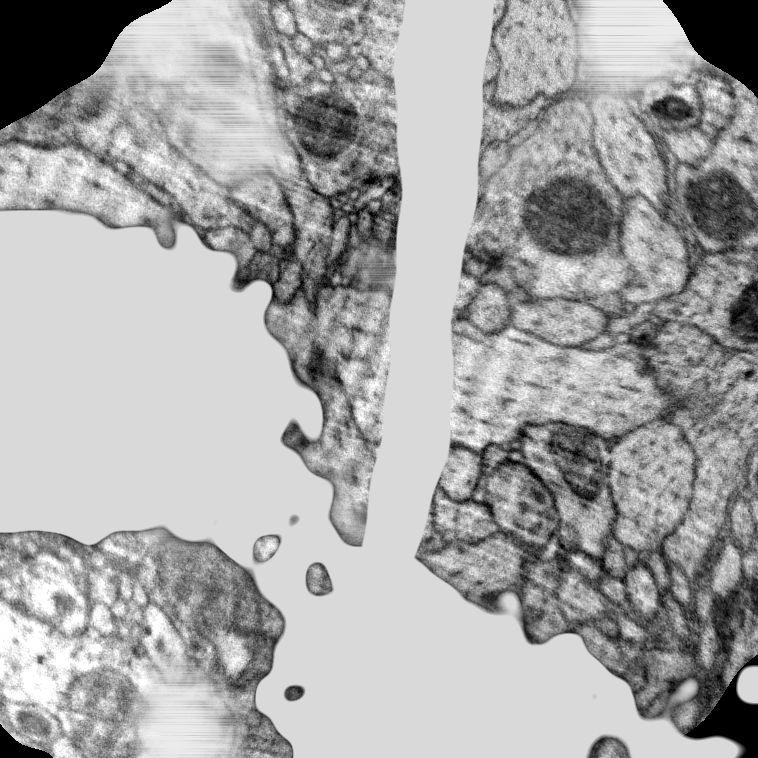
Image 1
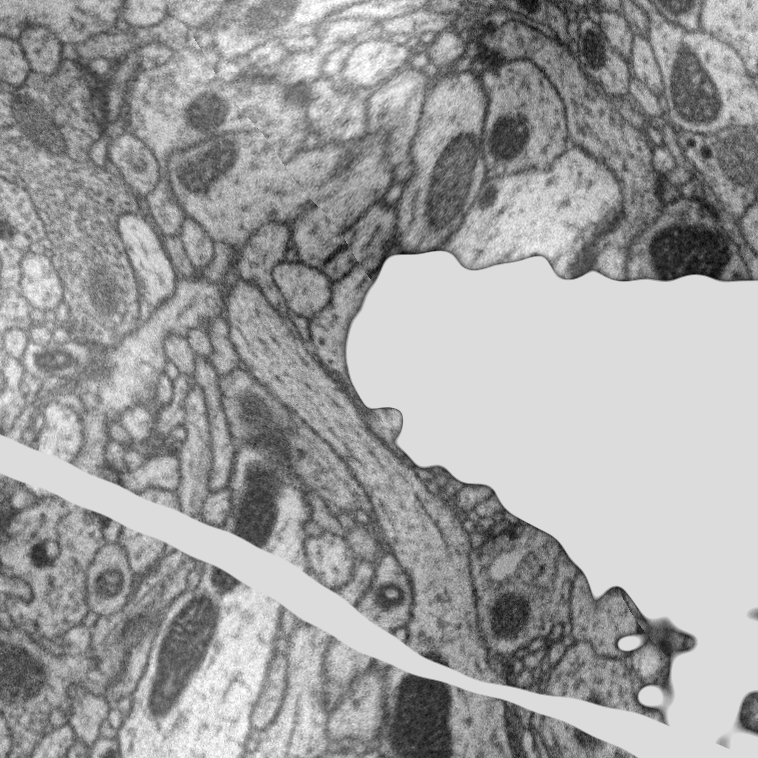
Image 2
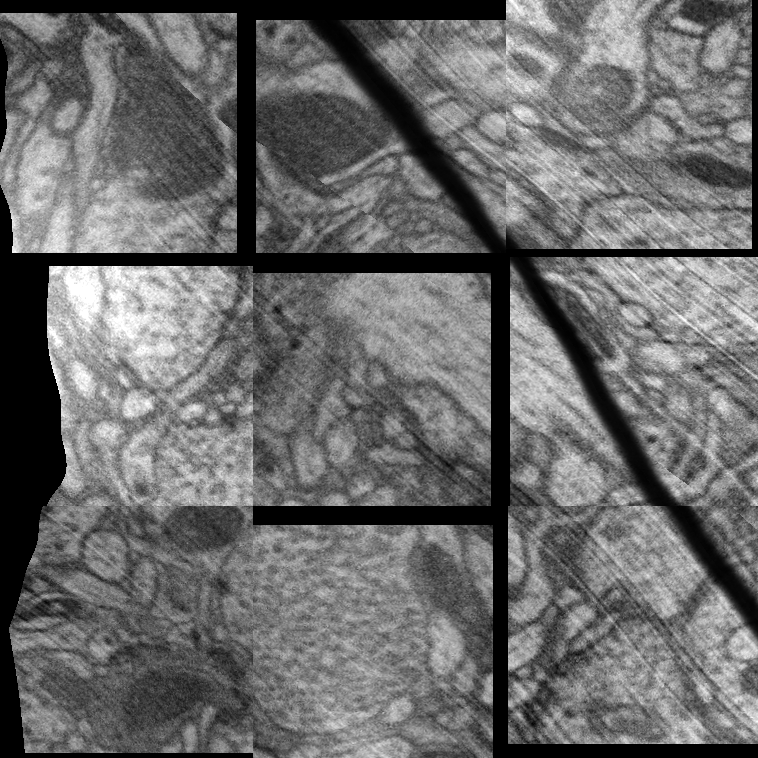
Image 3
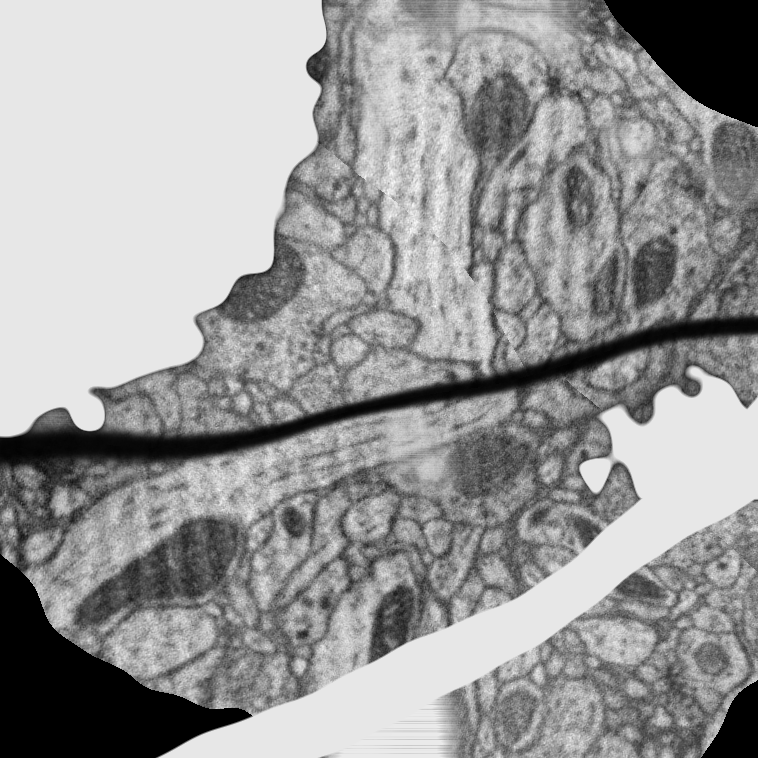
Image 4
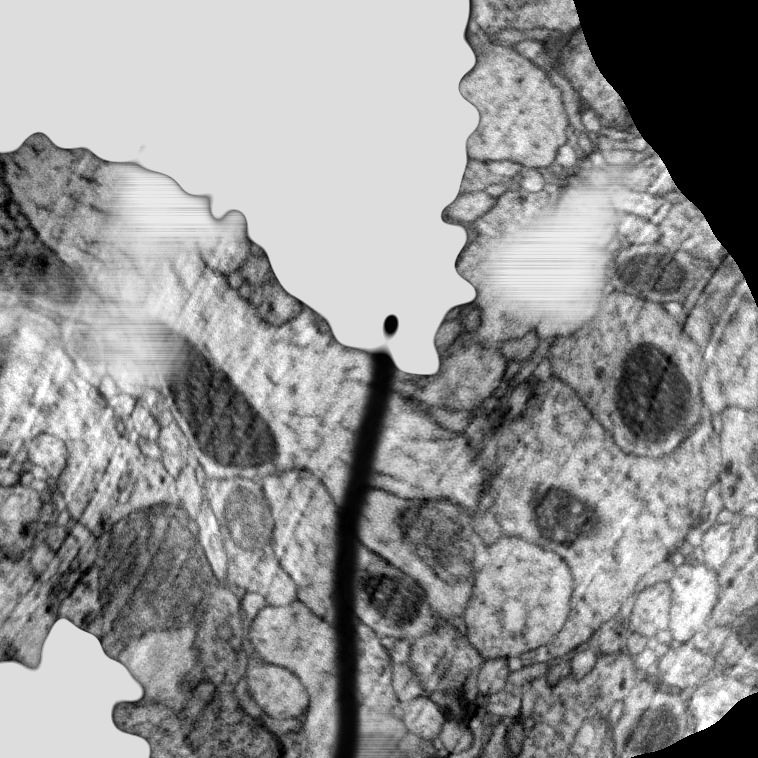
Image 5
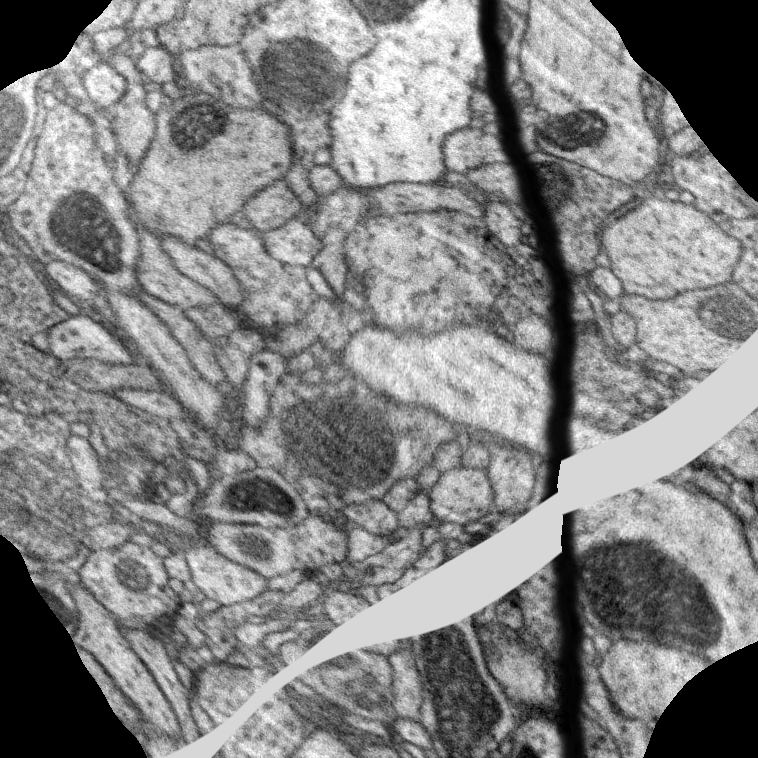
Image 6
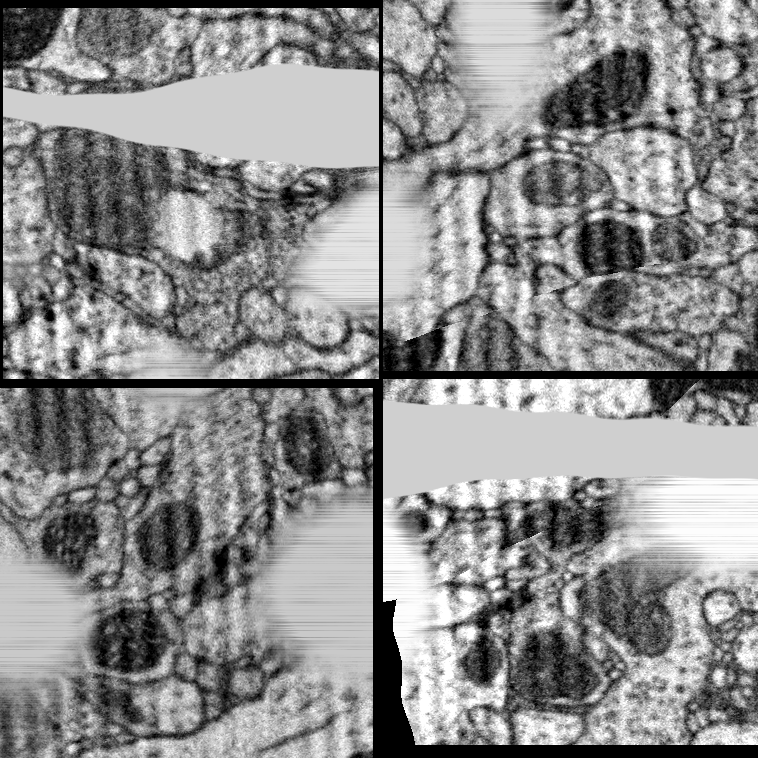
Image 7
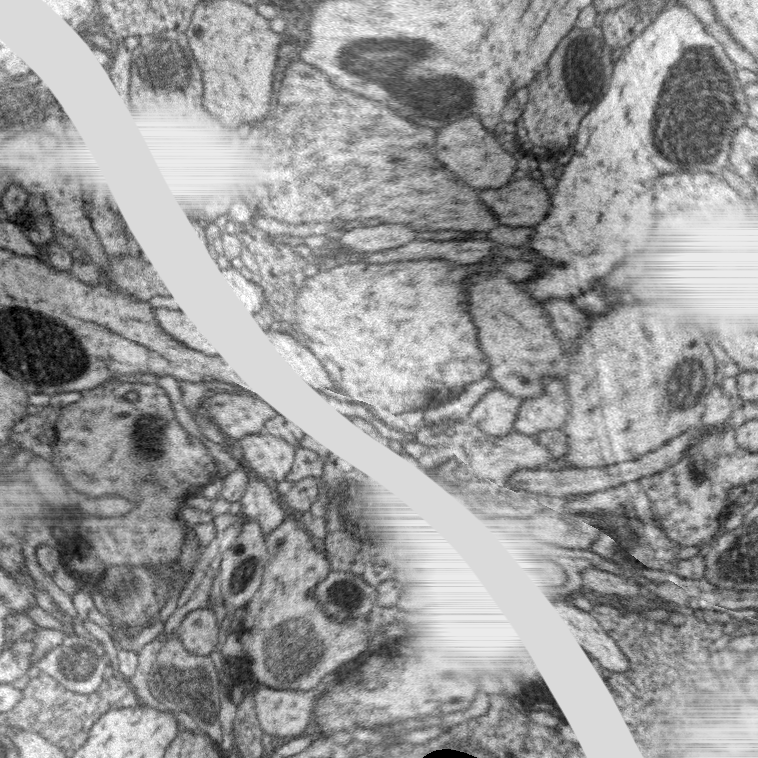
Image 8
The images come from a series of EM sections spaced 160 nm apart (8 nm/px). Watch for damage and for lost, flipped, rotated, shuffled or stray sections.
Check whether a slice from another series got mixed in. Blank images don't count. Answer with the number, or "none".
3

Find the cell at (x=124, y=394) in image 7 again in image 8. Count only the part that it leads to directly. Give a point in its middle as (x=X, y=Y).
(x=166, y=86)

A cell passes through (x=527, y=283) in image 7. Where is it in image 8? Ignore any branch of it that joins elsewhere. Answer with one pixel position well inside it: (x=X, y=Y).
(x=495, y=414)

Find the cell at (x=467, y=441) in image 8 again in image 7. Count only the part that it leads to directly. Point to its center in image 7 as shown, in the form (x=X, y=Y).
(x=607, y=295)

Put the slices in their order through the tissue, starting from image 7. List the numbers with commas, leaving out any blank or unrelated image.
7, 5, 1, 2, 4, 6, 8

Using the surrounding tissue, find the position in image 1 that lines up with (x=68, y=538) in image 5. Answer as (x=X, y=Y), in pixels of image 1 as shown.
(x=106, y=578)

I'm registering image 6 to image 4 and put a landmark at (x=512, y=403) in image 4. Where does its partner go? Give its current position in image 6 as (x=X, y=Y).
(x=323, y=352)

